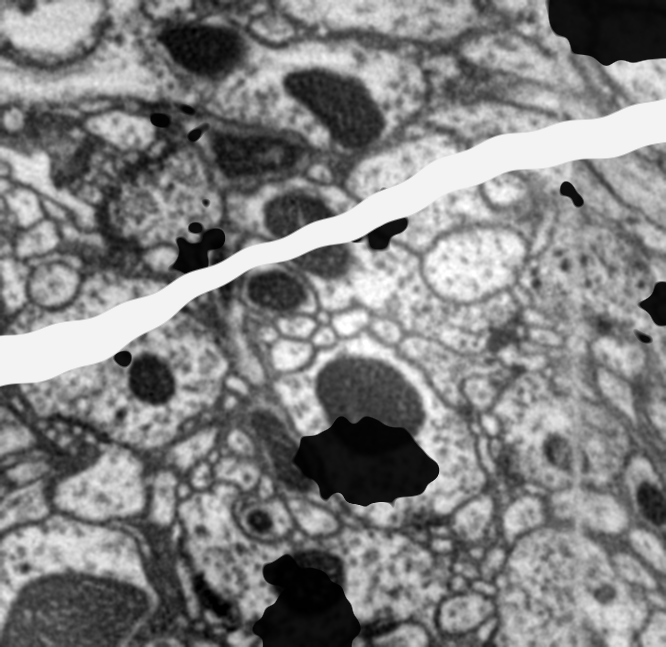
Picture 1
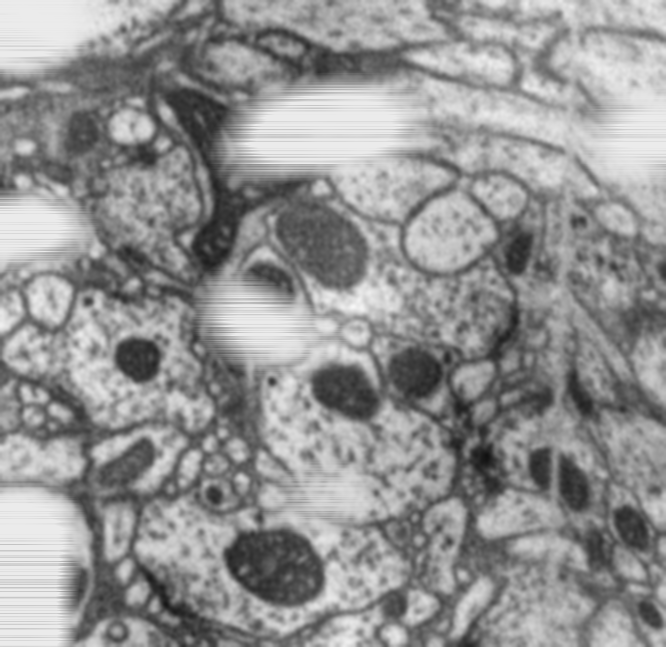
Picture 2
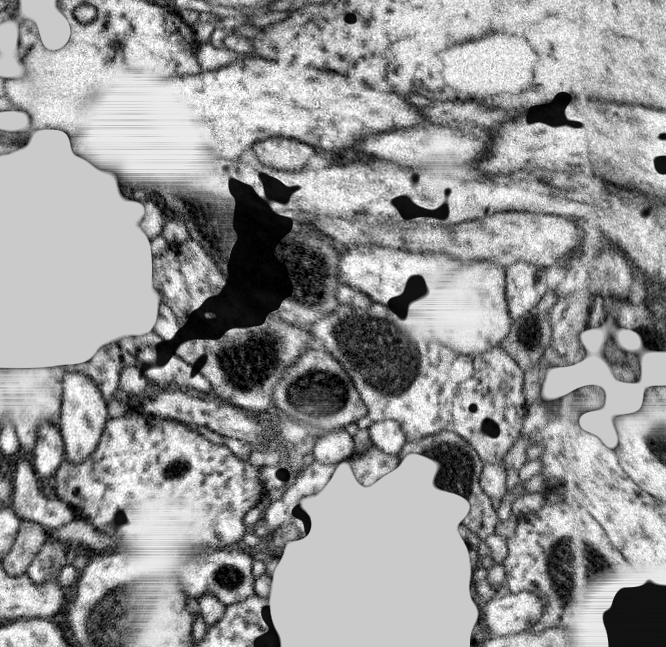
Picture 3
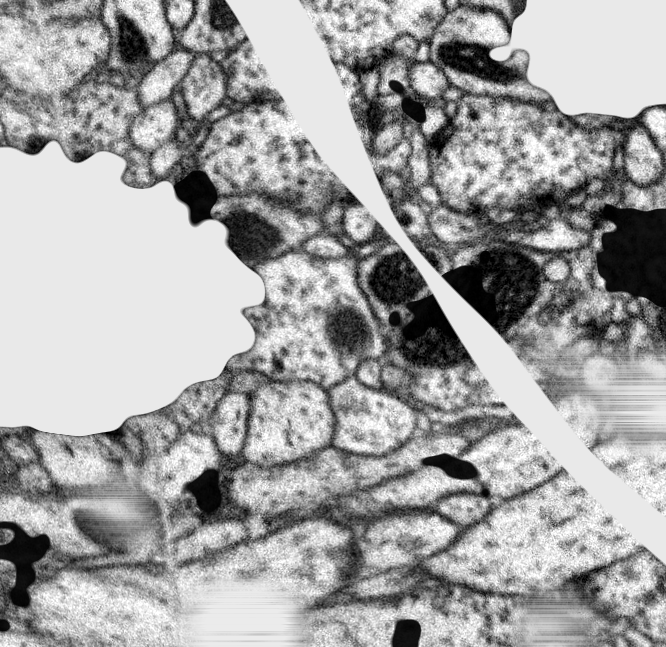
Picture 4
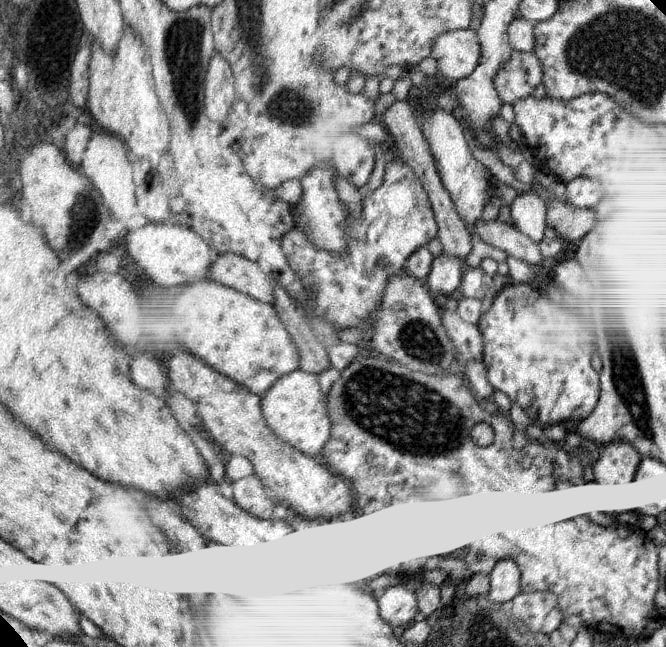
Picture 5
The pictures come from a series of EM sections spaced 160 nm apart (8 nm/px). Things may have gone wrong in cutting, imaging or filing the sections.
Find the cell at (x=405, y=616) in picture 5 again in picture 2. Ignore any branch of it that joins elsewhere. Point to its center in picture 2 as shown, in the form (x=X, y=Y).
(x=129, y=129)

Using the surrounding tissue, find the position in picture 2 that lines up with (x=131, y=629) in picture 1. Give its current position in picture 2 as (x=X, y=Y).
(x=102, y=602)

